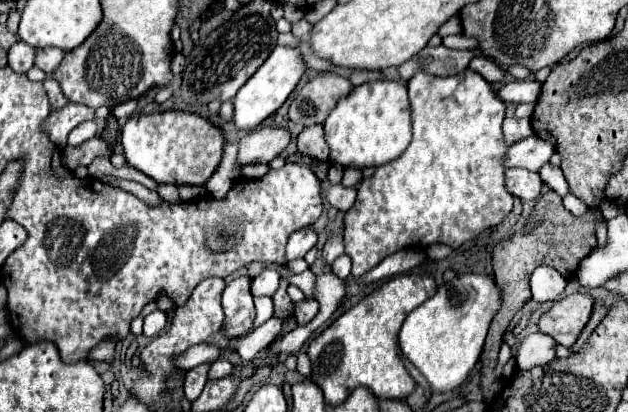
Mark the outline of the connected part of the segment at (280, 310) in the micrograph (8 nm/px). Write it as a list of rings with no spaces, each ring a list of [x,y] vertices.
[[[282,279],[282,281],[280,281],[280,289],[278,289],[276,295],[272,297],[272,299],[274,299],[274,317],[278,317],[278,319],[286,319],[286,317],[292,315],[294,303],[290,301],[290,297],[288,297],[288,293],[286,293],[286,287],[288,287],[288,283]]]

